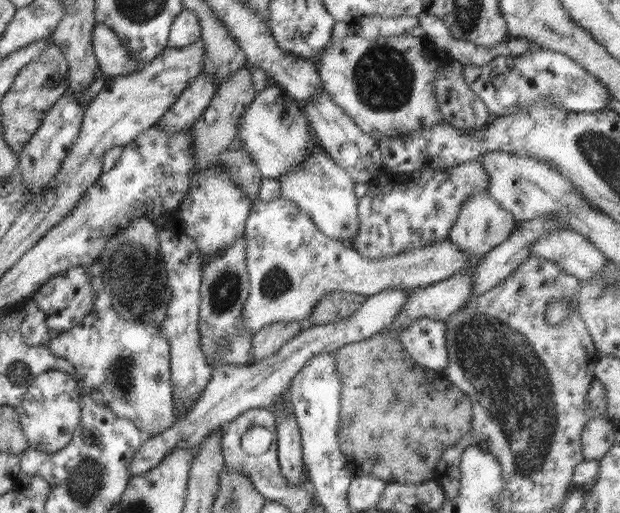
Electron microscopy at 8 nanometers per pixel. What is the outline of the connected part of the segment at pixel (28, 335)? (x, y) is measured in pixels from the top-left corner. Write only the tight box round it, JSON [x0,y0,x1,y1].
[19,297,54,347]

